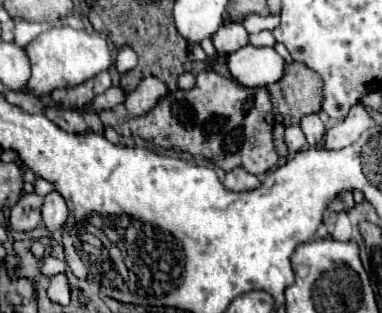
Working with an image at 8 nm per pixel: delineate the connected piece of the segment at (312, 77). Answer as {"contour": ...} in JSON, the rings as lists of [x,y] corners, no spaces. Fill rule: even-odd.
{"contour":[[[287,62],[285,74],[279,80],[281,94],[289,104],[291,124],[299,124],[305,114],[319,112],[321,104],[321,80],[301,62]]]}

